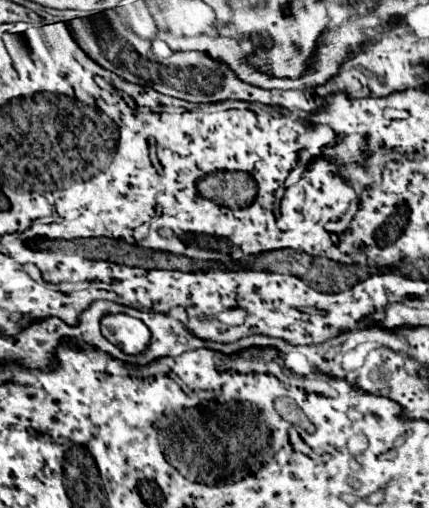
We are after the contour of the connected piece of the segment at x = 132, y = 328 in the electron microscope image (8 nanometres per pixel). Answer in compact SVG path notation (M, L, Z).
M106 313L102 317L102 335L118 345L124 353L140 353L146 349L150 341L150 331L148 327L126 313Z

